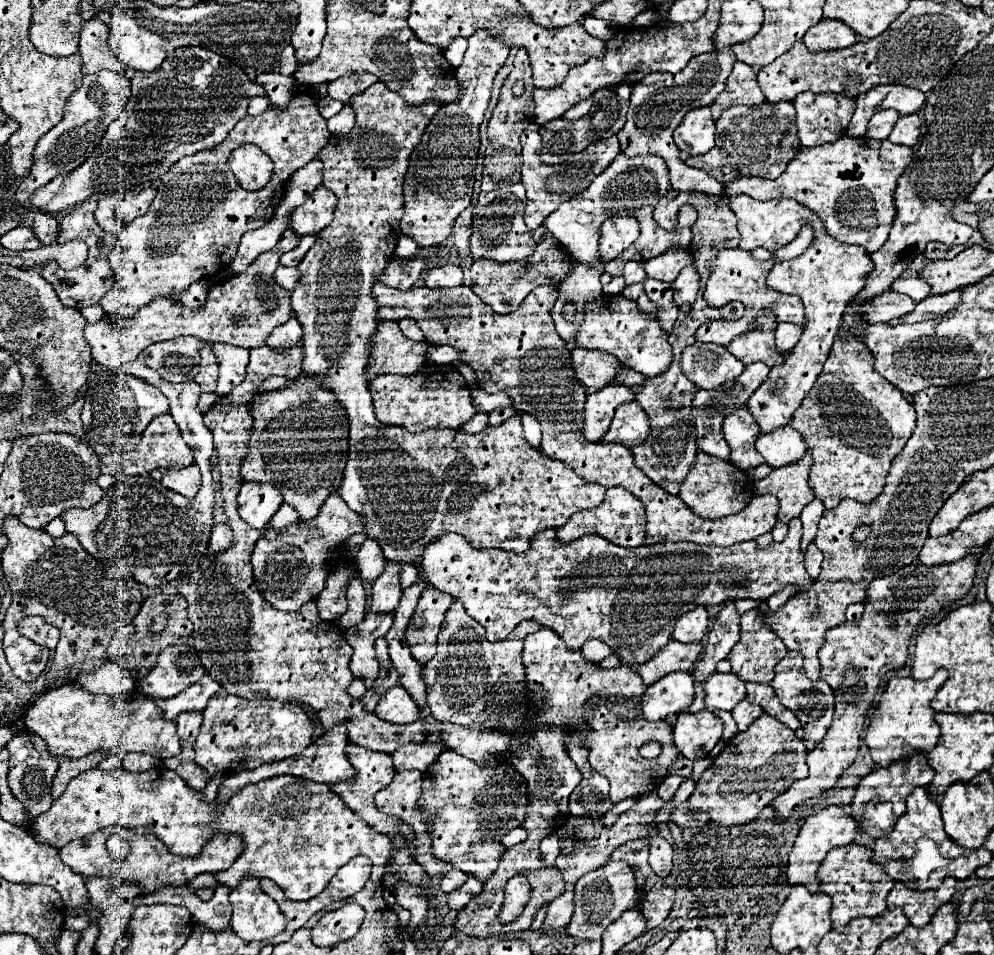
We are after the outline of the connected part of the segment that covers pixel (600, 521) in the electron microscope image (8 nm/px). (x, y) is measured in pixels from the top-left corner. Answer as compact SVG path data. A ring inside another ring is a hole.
M612 487L612 489L606 491L606 497L604 497L600 507L578 511L568 519L568 523L564 523L562 527L556 529L556 537L562 543L570 543L570 541L574 541L582 535L590 535L590 533L600 535L600 537L604 537L604 539L612 541L614 545L620 545L620 547L640 547L640 545L644 545L644 537L646 537L644 505L630 491L620 489L620 487Z

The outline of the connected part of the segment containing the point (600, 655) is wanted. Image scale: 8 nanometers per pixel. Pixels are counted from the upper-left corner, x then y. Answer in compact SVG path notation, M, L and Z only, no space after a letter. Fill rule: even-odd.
M590 639L588 643L584 643L584 647L580 651L582 651L582 657L592 661L592 663L600 663L604 657L612 655L612 647L608 647L600 639Z

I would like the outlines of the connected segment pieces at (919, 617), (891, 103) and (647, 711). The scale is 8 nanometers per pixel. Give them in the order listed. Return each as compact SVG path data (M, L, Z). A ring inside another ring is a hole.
M968 553L964 559L948 565L926 567L920 563L910 563L888 577L874 579L866 591L866 611L862 619L858 623L842 623L826 633L826 643L820 647L818 657L822 665L820 679L826 681L836 695L832 727L828 729L826 737L812 751L808 751L808 777L794 781L788 791L780 793L772 801L770 807L774 809L778 823L788 819L794 807L802 801L818 797L822 791L834 787L842 771L854 763L860 749L864 721L874 703L882 675L890 669L900 669L906 665L910 637L922 623L928 623L942 605L962 599L970 591L976 565L978 553Z
M880 85L872 87L856 99L856 111L848 125L850 137L862 137L867 131L868 119L880 109L896 109L900 115L918 113L924 103L924 93L904 85Z
M688 671L668 673L664 679L648 685L642 695L642 711L650 721L666 719L690 707L694 699L694 679Z

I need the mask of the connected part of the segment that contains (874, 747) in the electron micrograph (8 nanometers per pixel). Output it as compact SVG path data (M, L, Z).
M936 671L928 681L916 681L912 677L890 677L866 733L866 745L870 747L870 755L876 765L888 767L892 761L910 755L912 751L928 753L938 743L940 727L936 727L936 711L930 707L930 701L946 677L948 671Z

